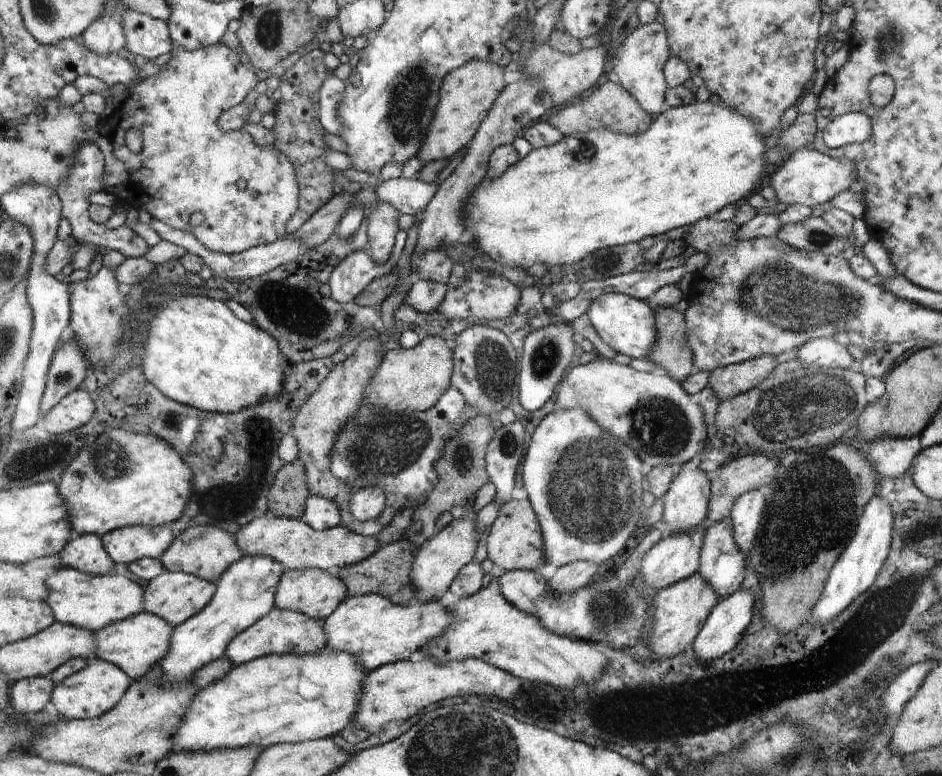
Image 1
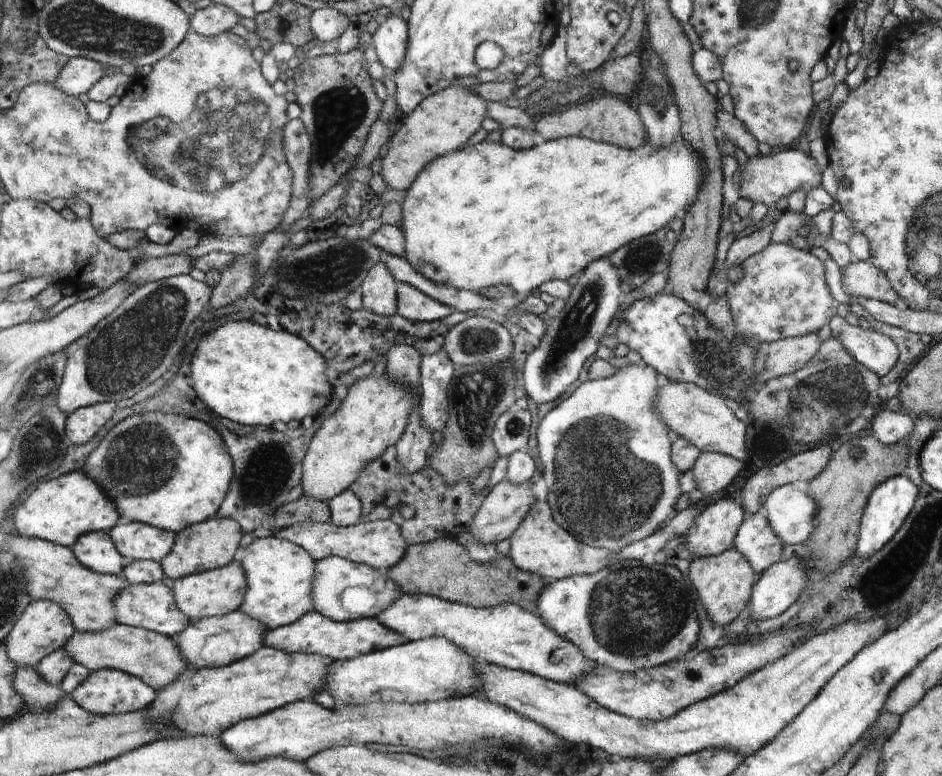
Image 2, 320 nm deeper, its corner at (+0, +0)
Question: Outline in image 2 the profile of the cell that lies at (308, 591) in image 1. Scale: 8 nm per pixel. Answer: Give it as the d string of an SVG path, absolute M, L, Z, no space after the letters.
M336 555L315 561L315 586L312 594L315 610L336 622L378 617L404 594L402 589L388 578L387 572L388 570L375 569L367 564L355 563Z

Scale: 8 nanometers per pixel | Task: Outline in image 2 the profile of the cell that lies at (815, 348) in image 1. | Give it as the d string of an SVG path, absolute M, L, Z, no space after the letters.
M838 313L829 322L832 337L837 338L861 365L878 376L886 376L898 362L896 343L876 329L850 325Z

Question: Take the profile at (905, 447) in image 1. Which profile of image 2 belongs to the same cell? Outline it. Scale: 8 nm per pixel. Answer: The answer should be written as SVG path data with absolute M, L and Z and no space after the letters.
M884 409L872 421L872 434L885 445L903 442L914 430L911 417L910 414Z

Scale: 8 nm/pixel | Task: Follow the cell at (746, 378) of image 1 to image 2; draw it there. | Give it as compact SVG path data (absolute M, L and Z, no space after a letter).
M816 333L784 337L770 343L765 368L777 377L800 370L819 351L823 343Z

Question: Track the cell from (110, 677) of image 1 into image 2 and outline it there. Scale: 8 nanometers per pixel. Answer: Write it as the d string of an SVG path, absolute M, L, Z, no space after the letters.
M104 669L92 672L90 678L79 686L71 697L91 713L110 716L144 711L154 704L158 695L157 690L139 676L118 669Z

